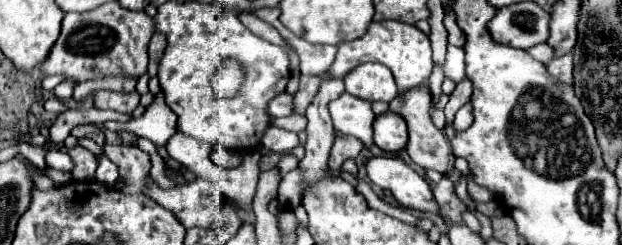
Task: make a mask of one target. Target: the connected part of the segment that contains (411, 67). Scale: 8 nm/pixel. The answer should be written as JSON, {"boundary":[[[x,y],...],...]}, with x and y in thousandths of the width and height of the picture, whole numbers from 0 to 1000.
{"boundary":[[[614,82],[614,90],[598,90],[582,155],[572,155],[566,171],[550,171],[547,204],[537,245],[537,302],[559,302],[566,278],[585,253],[611,253],[624,269],[637,318],[640,367],[653,376],[669,351],[682,351],[695,302],[698,253],[695,253],[695,196],[688,147],[672,122],[669,106],[650,98],[650,90],[633,90],[633,82]]]}

